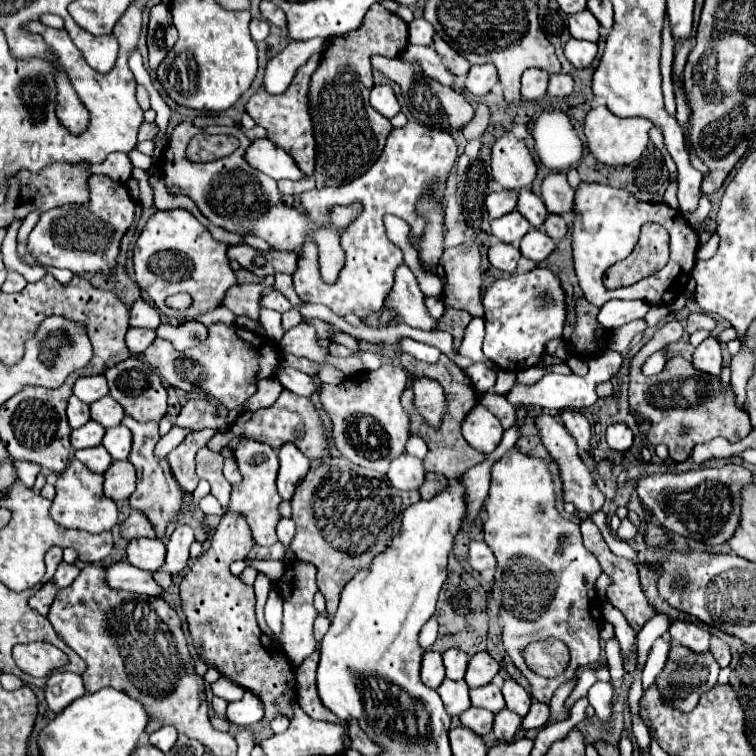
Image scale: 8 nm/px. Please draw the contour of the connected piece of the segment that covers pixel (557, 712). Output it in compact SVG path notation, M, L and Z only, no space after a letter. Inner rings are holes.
M576 681L567 682L561 685L555 692L550 701L550 716L553 716L553 721L560 722L566 720L570 716L570 711L565 707L565 701L576 686Z

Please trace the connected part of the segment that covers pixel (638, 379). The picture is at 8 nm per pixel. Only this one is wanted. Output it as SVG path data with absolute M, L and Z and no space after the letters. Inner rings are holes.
M677 320L665 322L657 328L653 338L633 356L629 364L629 408L637 422L649 422L651 428L647 430L649 444L665 444L669 448L669 456L675 462L683 462L695 444L709 442L717 436L723 436L731 442L741 440L751 432L749 416L743 410L735 408L735 400L731 396L731 388L723 392L719 378L713 376L697 376L691 362L679 360L669 362L659 376L645 376L641 372L649 354L661 350L663 346L677 342L683 334L683 326ZM673 366L673 368L671 368Z

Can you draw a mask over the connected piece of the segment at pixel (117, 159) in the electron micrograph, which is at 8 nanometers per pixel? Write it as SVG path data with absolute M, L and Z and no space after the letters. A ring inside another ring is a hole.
M115 152L111 156L107 156L107 160L103 164L97 164L97 166L91 166L89 172L93 174L105 174L113 180L119 180L119 182L127 182L127 172L131 172L131 160L129 160L129 154L125 152Z

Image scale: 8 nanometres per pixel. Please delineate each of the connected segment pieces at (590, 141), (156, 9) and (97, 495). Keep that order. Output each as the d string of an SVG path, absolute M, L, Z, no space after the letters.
M597 106L597 108L591 108L587 118L585 118L585 124L583 124L583 132L585 132L585 138L587 138L587 146L589 146L589 152L601 162L601 164L607 164L607 166L623 166L623 164L629 164L633 160L637 160L643 150L647 148L649 144L649 128L653 126L653 122L649 118L619 118L615 114L611 114L605 106Z
M159 2L149 10L147 26L147 48L149 48L149 66L155 70L163 56L171 50L177 40L177 30L171 24L171 10L167 4Z
M71 460L67 470L55 482L55 500L51 504L51 518L63 528L77 528L91 534L101 534L117 524L117 506L103 494L103 476L91 472L79 460Z

